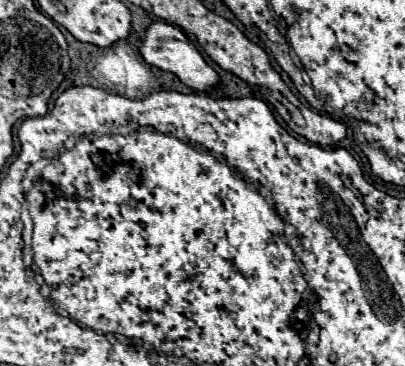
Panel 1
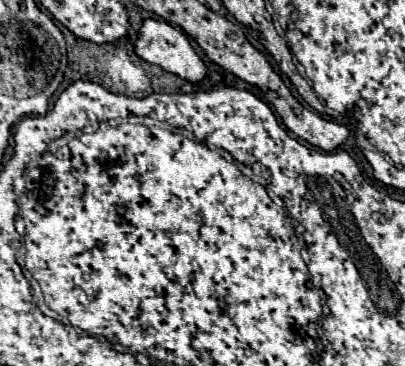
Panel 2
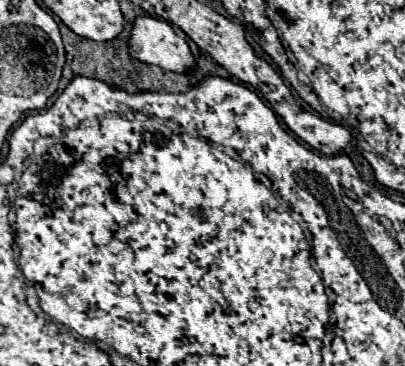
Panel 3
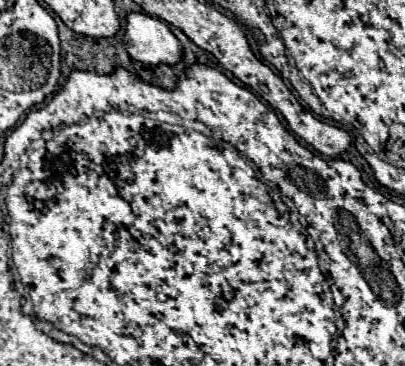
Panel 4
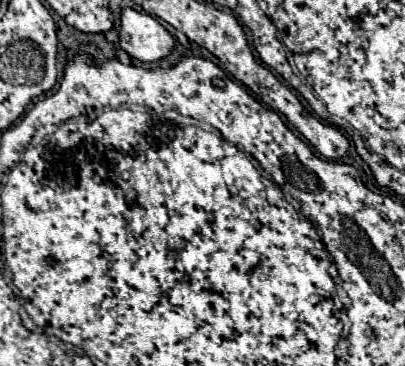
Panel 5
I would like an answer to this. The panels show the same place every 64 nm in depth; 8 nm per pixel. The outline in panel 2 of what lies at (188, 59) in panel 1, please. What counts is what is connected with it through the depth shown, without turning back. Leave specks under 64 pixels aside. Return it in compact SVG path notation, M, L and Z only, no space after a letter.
M148 18L142 22L140 30L138 30L138 38L136 38L136 44L134 44L134 52L150 62L150 64L158 64L162 70L166 72L172 72L188 82L200 82L204 76L206 76L206 66L204 62L200 60L200 56L194 52L194 48L190 46L186 34L182 34L180 30L176 30L172 24L164 22L164 20L154 20L154 18Z

